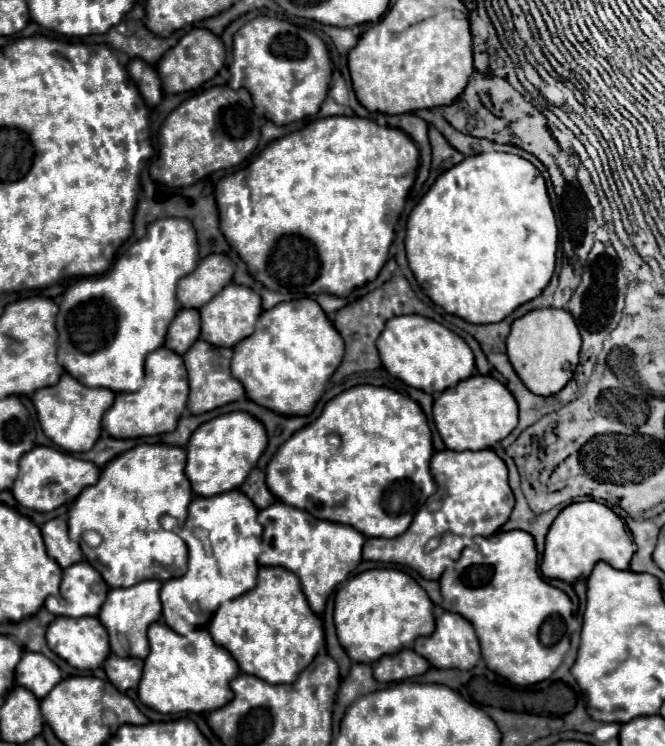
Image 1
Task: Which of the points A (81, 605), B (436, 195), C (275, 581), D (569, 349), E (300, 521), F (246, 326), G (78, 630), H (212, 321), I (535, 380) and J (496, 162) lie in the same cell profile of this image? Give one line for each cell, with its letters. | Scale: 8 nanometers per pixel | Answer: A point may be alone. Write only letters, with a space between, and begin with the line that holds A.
A
B J
C
D I
E
F H
G

